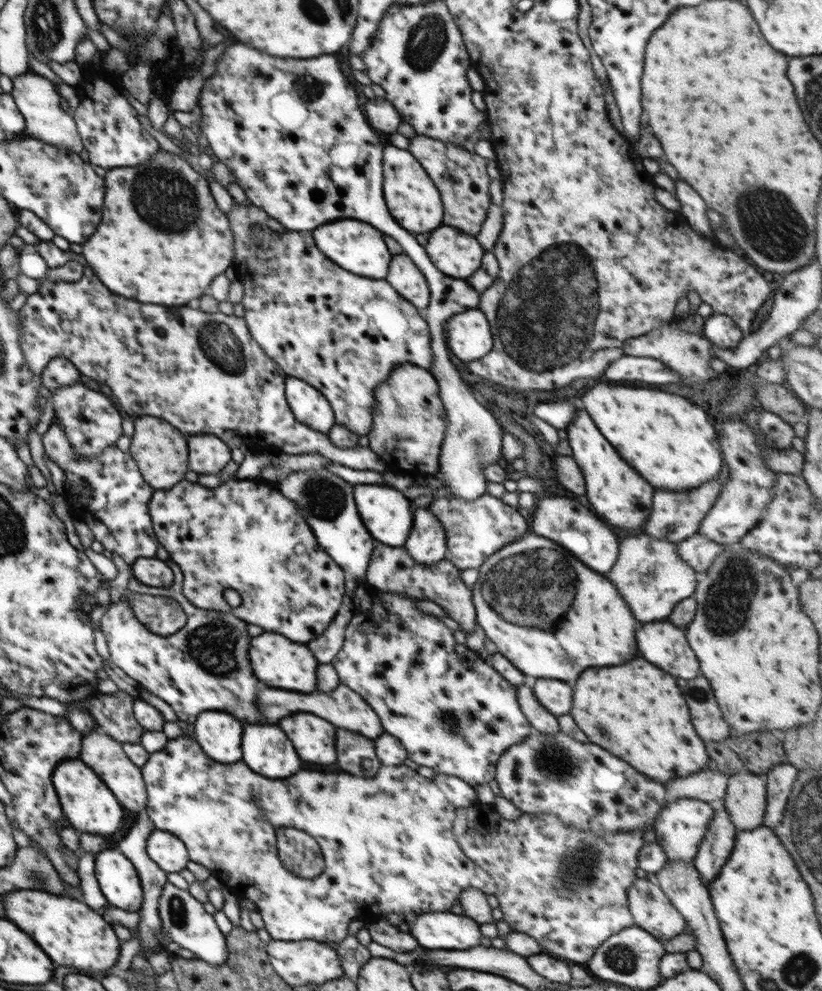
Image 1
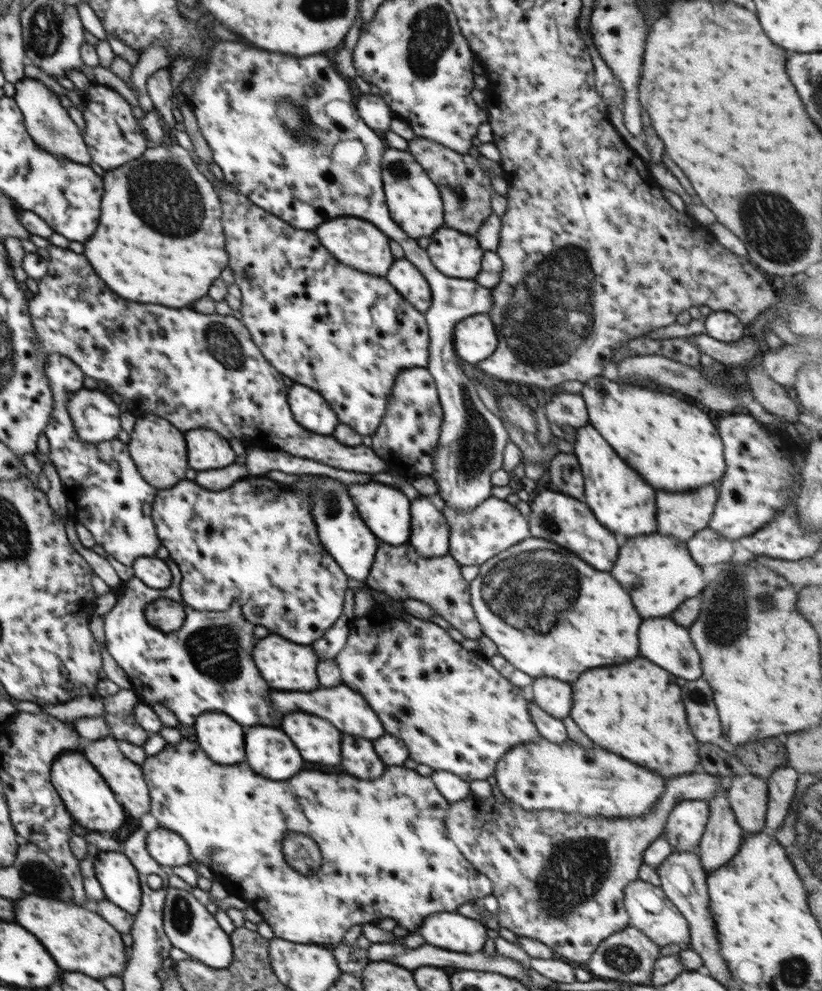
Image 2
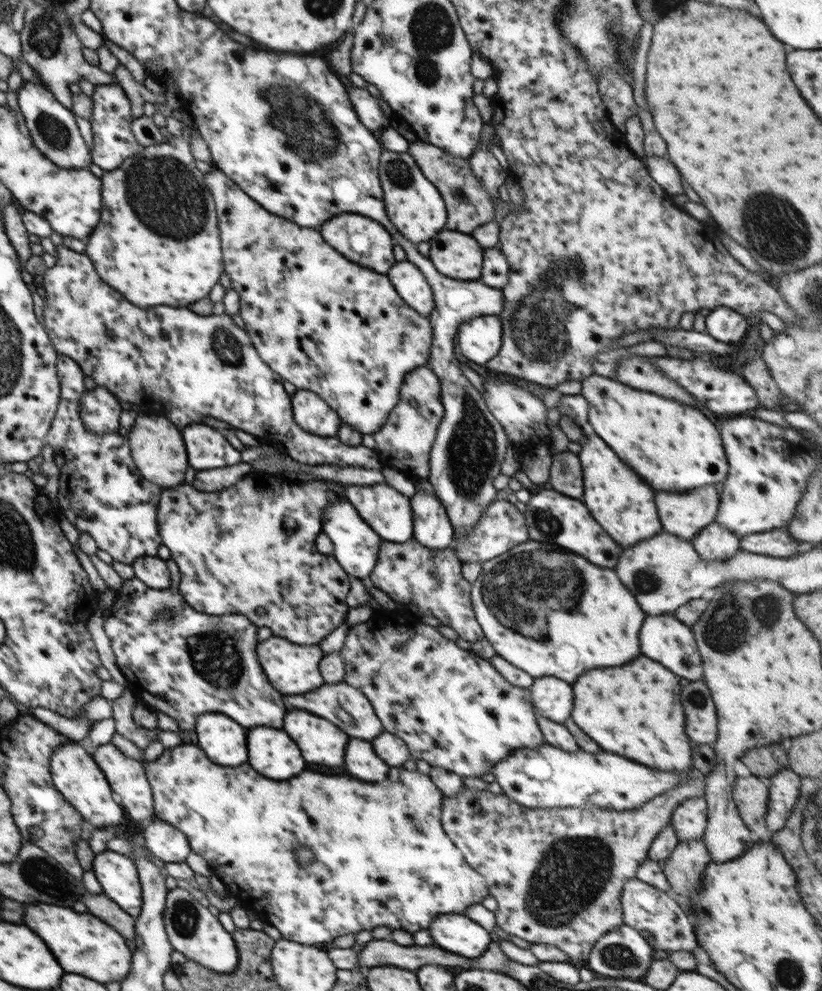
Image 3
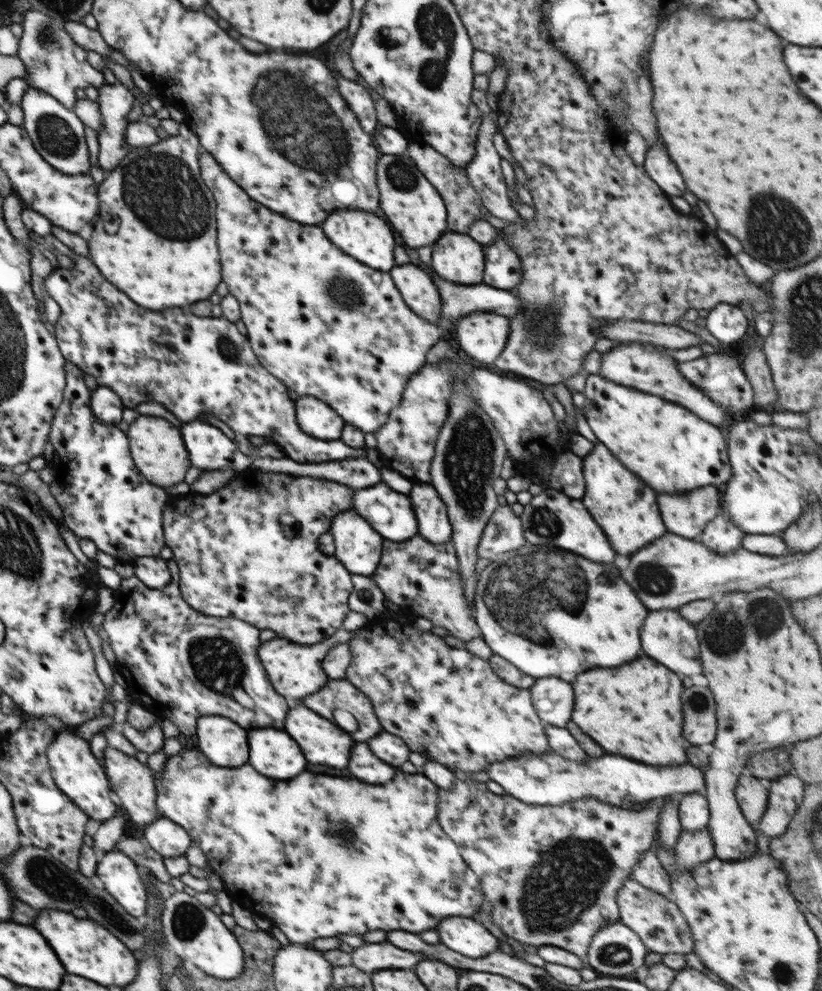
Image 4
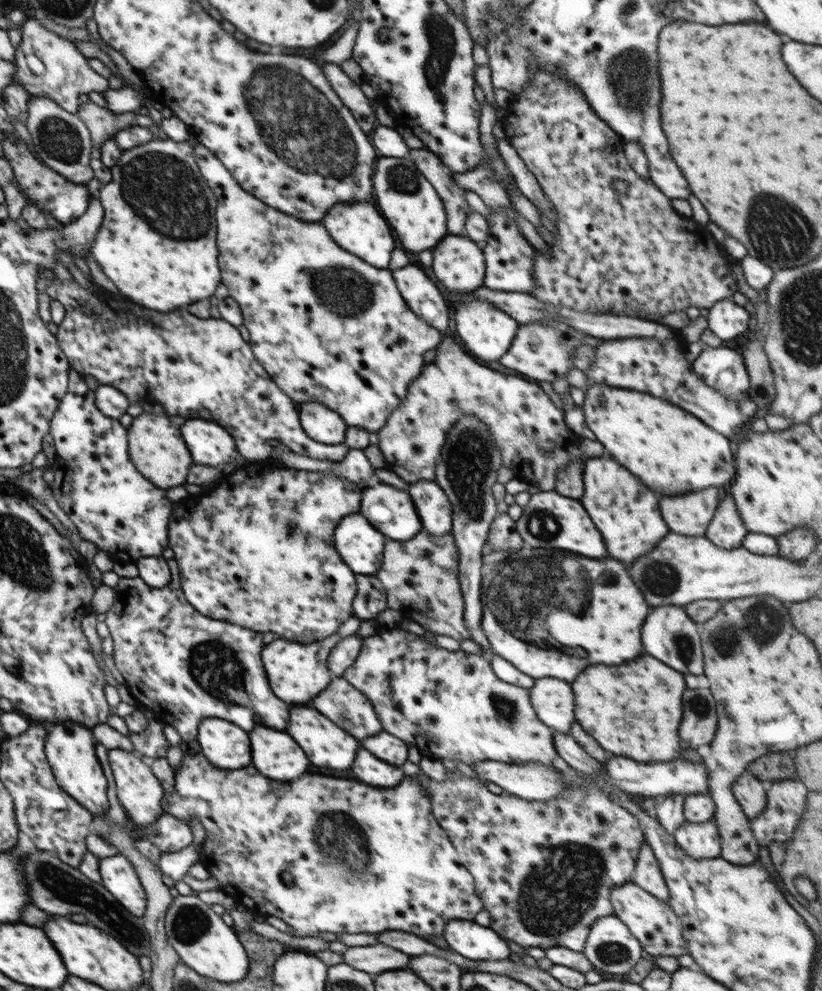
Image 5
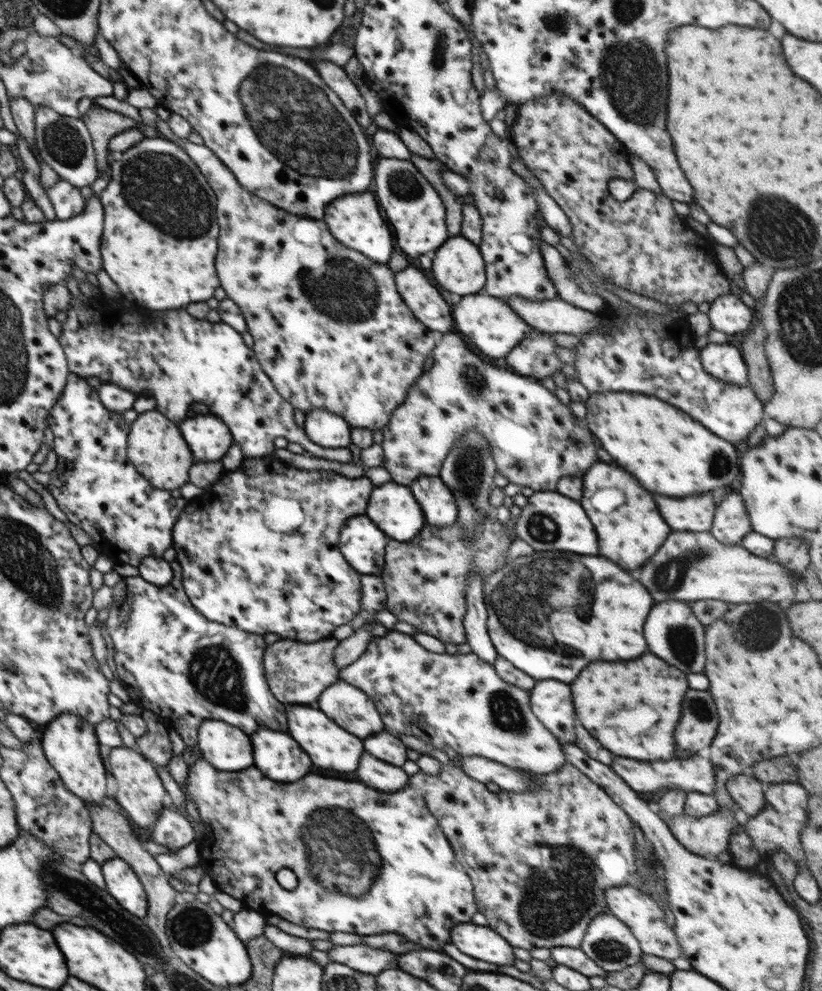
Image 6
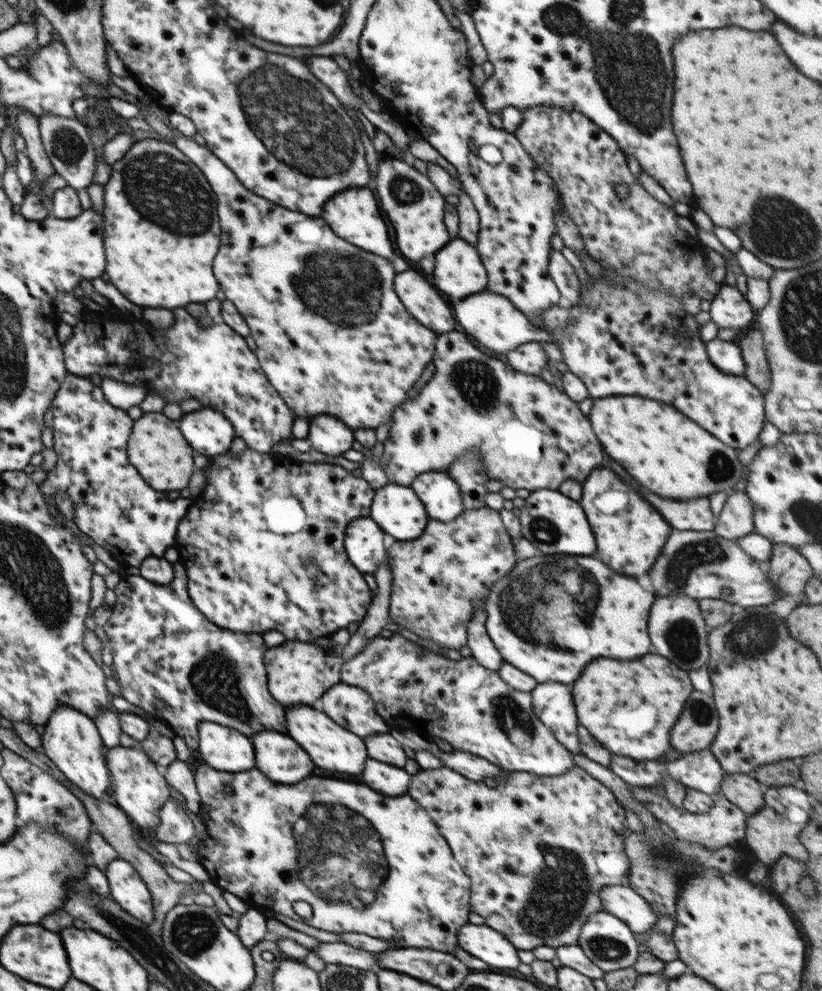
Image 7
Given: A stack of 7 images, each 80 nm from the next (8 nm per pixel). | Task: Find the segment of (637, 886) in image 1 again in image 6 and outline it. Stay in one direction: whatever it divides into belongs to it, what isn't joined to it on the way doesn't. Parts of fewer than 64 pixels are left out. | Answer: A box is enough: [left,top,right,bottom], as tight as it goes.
[605,882,681,961]

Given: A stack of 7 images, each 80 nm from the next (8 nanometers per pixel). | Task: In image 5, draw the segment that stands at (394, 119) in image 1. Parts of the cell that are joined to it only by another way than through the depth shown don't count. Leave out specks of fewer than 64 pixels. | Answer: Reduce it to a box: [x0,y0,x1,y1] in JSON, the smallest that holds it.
[321,63,378,134]

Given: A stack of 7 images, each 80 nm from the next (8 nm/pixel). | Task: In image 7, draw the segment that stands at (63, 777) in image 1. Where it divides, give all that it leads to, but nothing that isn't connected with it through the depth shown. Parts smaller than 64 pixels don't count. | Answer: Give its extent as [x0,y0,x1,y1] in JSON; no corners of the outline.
[41,705,110,799]

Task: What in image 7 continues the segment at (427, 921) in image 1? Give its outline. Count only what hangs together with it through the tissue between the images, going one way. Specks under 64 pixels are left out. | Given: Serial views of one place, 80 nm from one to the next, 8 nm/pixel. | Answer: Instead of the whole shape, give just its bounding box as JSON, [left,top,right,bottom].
[458,924,518,968]

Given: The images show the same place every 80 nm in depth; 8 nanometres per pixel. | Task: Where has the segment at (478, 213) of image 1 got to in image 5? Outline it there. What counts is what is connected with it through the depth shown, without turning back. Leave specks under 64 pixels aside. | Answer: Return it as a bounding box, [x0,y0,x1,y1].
[408,148,473,235]

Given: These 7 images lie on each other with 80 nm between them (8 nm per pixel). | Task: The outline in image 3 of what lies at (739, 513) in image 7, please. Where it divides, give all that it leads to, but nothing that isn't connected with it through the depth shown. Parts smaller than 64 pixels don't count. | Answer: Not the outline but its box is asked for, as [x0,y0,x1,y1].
[691,521,741,560]

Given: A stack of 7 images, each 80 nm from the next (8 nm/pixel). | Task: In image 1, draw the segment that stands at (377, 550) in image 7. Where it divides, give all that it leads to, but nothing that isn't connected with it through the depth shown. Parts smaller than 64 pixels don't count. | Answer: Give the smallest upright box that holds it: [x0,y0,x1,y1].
[276,470,375,578]

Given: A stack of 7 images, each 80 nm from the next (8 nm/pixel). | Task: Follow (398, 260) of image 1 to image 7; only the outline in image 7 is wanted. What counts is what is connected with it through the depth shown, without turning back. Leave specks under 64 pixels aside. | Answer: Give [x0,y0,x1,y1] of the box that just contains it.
[394,270,456,335]

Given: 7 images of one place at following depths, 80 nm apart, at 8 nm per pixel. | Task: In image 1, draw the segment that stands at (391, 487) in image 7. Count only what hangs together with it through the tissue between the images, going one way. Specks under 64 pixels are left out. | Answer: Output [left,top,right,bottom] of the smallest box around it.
[353,484,413,547]

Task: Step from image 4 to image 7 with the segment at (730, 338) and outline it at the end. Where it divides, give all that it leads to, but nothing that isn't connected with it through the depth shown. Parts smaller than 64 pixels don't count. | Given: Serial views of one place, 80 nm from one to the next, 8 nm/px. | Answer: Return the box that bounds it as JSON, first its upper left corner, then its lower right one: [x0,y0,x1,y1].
[709,284,754,328]

